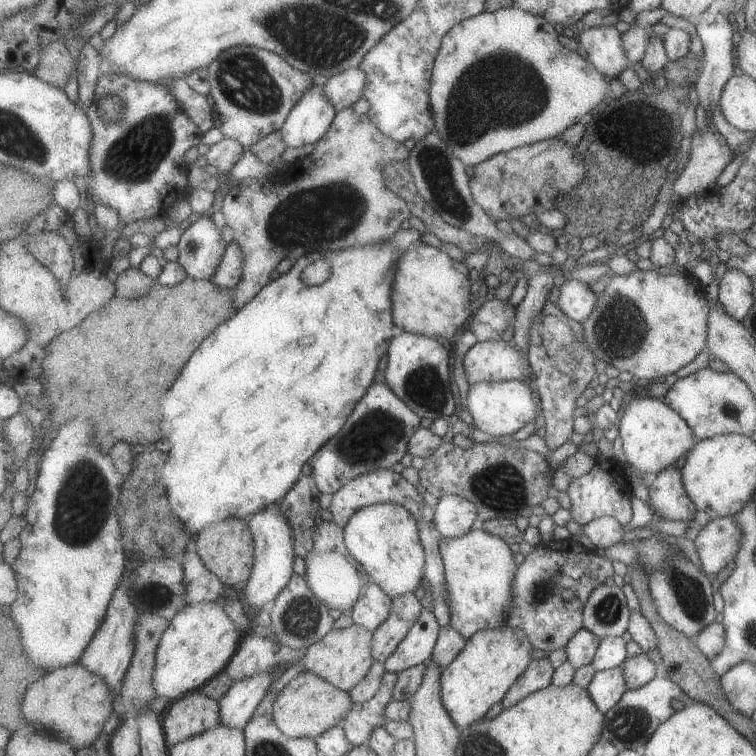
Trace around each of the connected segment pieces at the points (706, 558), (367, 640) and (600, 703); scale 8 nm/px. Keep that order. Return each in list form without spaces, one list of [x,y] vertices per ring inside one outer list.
[[[718,517],[700,530],[694,546],[702,562],[704,573],[718,574],[734,560],[742,544],[742,532],[736,518]]]
[[[355,624],[346,630],[333,630],[324,640],[310,647],[305,660],[306,666],[308,666],[308,671],[320,674],[342,690],[354,690],[358,684],[366,680],[378,661],[373,654],[374,643],[375,632],[362,625]]]
[[[616,666],[610,670],[596,671],[594,680],[588,686],[587,691],[598,710],[605,713],[618,704],[618,701],[628,690],[624,680],[624,668]]]

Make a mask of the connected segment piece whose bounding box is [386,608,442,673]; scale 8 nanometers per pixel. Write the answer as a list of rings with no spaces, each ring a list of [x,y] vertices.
[[[426,608],[408,638],[386,663],[388,671],[404,672],[419,664],[432,662],[441,632],[441,624],[435,611]]]

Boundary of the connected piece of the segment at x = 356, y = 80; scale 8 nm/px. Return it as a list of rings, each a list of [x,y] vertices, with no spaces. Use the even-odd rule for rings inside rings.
[[[360,66],[329,78],[324,88],[330,100],[334,100],[334,104],[338,106],[338,111],[342,112],[366,96],[366,86],[368,86],[368,74]]]

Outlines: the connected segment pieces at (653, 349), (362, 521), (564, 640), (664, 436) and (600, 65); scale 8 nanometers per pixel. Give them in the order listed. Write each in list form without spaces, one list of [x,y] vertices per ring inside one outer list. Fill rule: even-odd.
[[[651,268],[634,270],[626,276],[612,275],[603,294],[598,295],[594,312],[582,323],[586,344],[596,360],[604,360],[635,379],[656,382],[657,378],[665,376],[671,380],[680,368],[694,362],[708,344],[710,304],[706,299],[706,287],[690,272],[664,276],[658,269]]]
[[[395,502],[369,506],[353,516],[345,532],[348,548],[390,596],[404,596],[420,588],[426,574],[427,552],[421,526],[409,508]]]
[[[574,538],[542,542],[536,550],[525,557],[517,570],[514,583],[514,614],[510,616],[507,626],[522,628],[533,642],[534,648],[552,652],[566,648],[570,638],[583,627],[583,606],[588,602],[591,592],[604,584],[608,576],[614,576],[612,561],[602,558],[594,550],[588,550]]]
[[[636,395],[625,404],[626,412],[623,412],[620,420],[619,436],[623,440],[623,449],[627,460],[627,466],[634,466],[641,474],[658,474],[661,470],[666,470],[669,466],[675,466],[676,462],[684,455],[688,456],[692,448],[696,446],[697,439],[688,423],[674,412],[664,401],[656,397]]]
[[[599,26],[581,31],[582,52],[598,72],[616,80],[630,66],[622,46],[622,34],[614,26]]]

